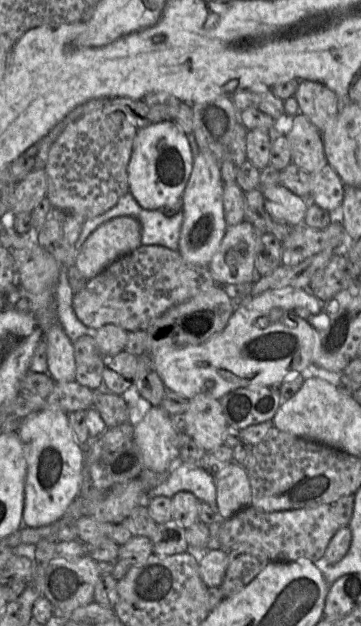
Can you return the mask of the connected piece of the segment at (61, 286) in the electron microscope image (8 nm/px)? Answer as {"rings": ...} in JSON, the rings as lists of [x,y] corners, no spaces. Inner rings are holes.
{"rings":[[[61,267],[55,285],[55,315],[71,342],[75,342],[82,335],[94,337],[96,330],[86,327],[76,316],[72,307],[74,293],[69,285],[67,269]]]}

